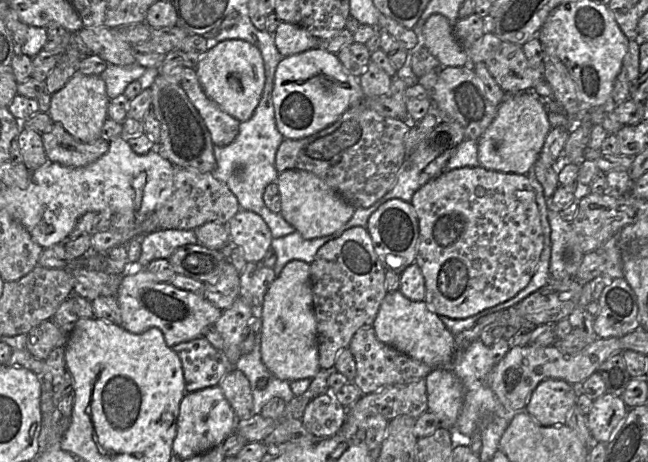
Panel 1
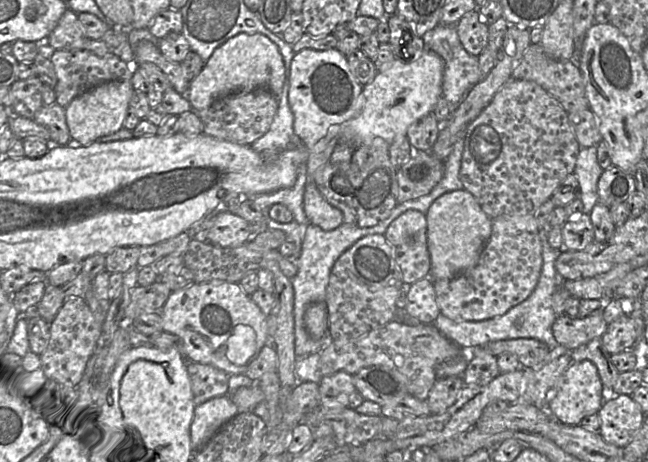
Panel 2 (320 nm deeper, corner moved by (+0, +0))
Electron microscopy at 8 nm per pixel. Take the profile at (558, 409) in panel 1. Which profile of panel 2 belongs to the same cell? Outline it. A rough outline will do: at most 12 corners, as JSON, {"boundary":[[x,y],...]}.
{"boundary":[[589,360],[571,362],[547,402],[576,426],[603,405]]}

